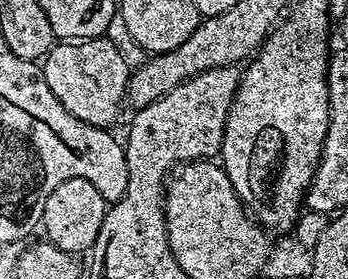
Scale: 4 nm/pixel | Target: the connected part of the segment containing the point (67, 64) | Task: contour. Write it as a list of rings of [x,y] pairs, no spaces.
[[[108,37],[55,42],[40,63],[48,89],[80,121],[93,127],[109,128],[118,119],[118,110],[128,95],[132,69],[124,61],[120,49]]]

